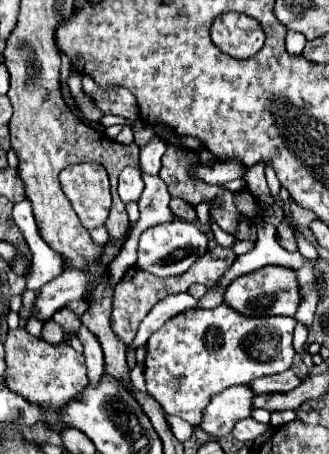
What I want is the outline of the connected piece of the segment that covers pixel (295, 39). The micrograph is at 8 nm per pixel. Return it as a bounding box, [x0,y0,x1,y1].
[287,31,307,55]

